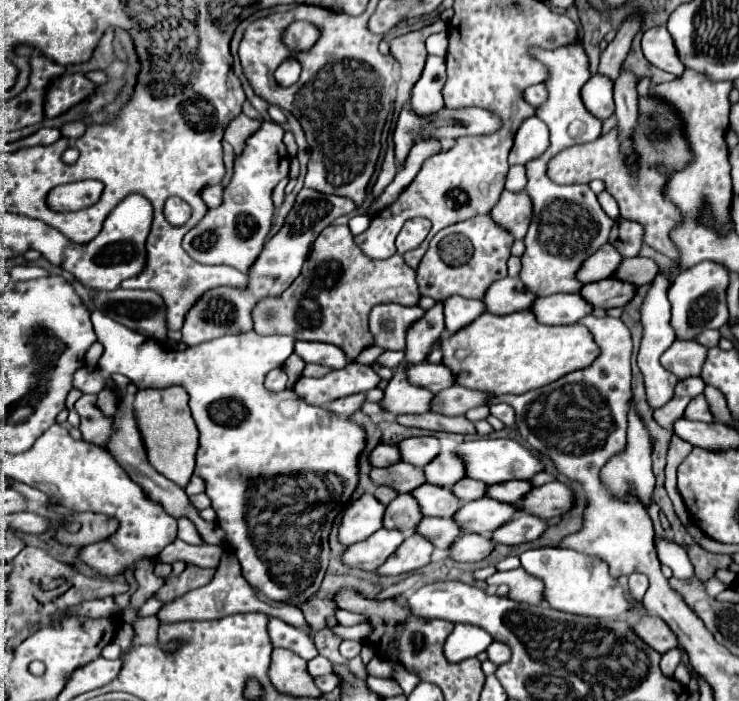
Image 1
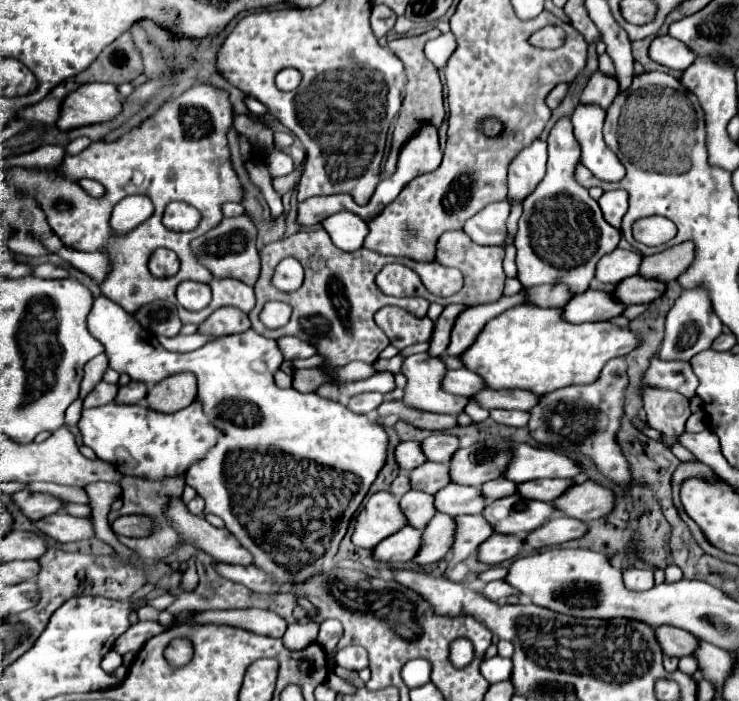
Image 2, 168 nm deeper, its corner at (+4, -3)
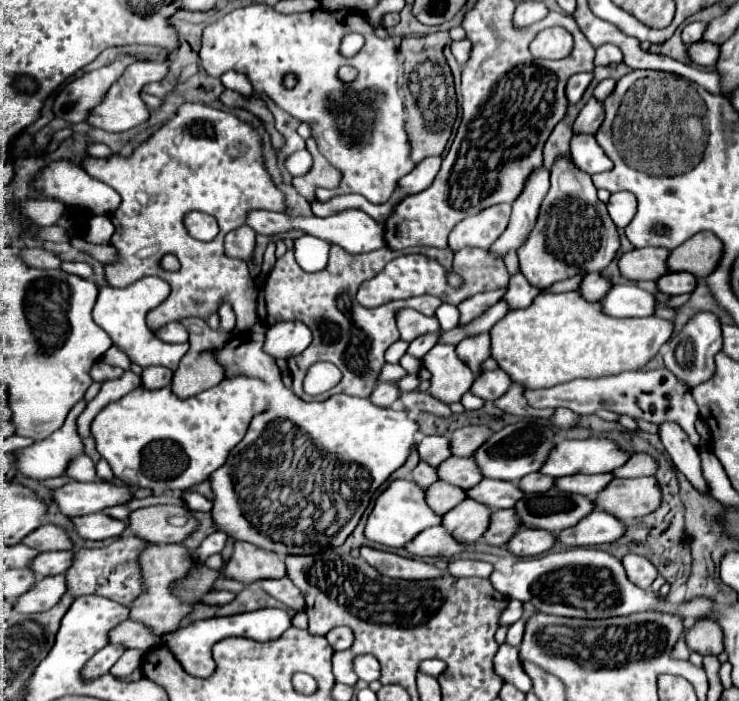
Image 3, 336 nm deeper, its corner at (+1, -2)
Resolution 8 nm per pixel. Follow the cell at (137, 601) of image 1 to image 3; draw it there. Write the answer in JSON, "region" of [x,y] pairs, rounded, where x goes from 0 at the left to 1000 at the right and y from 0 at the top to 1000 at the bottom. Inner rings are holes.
{"region":[[[107,649],[101,658],[96,658],[91,678],[101,686],[120,686],[120,689],[134,686],[134,680],[129,675],[129,660],[118,649]]]}

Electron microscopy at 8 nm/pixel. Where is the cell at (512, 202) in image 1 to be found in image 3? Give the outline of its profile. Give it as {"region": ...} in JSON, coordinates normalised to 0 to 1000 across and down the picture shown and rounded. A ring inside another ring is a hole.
{"region":[[[670,292],[654,298],[648,307],[627,312],[616,330],[608,335],[608,352],[621,358],[621,352],[651,352],[662,355],[670,341],[683,330],[691,307],[691,292]]]}

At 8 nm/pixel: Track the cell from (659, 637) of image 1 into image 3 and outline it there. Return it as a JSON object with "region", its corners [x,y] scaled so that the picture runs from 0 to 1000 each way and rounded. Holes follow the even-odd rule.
{"region":[[[940,886],[927,903],[927,917],[946,934],[973,934],[978,929],[978,900],[968,886]]]}

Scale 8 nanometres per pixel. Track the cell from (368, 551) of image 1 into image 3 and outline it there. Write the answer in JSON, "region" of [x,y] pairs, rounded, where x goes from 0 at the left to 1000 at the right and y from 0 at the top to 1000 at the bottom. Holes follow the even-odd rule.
{"region":[[[597,749],[591,752],[581,752],[575,757],[570,757],[567,763],[562,763],[548,783],[562,792],[562,795],[599,795],[608,797],[610,792],[627,786],[629,780],[621,777]]]}

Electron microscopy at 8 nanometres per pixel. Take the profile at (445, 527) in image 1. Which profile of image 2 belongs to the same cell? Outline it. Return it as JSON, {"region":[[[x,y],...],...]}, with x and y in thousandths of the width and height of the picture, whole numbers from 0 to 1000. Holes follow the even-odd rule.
{"region":[[[647,733],[647,736],[620,736],[617,748],[620,748],[617,770],[614,770],[614,779],[612,779],[612,787],[609,787],[612,805],[625,802],[636,790],[641,790],[644,782],[655,770],[660,770],[660,765],[668,762],[666,748],[660,748],[660,742],[655,742],[652,733]]]}

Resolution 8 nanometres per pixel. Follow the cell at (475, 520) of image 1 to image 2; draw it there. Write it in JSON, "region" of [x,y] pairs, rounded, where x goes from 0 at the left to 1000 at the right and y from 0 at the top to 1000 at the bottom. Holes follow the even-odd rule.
{"region":[[[696,705],[677,713],[666,713],[652,733],[668,750],[671,759],[712,765],[720,756],[731,753],[739,742],[744,742],[750,730],[752,722],[747,716],[709,713],[706,708]]]}

